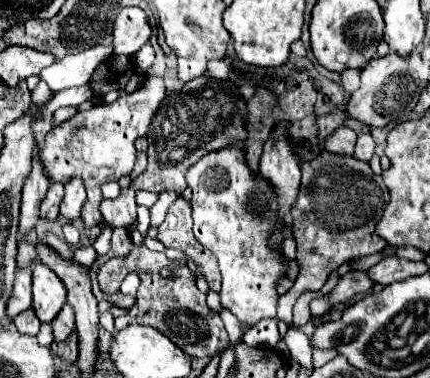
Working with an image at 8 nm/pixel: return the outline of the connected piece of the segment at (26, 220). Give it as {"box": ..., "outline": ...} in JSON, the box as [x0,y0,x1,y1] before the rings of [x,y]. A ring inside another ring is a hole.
{"box":[19,148,49,236],"outline":[[[39,148],[33,152],[33,170],[23,186],[23,200],[21,200],[21,224],[19,234],[27,236],[39,222],[39,206],[47,194],[49,180],[43,174],[43,166],[39,162]]]}

